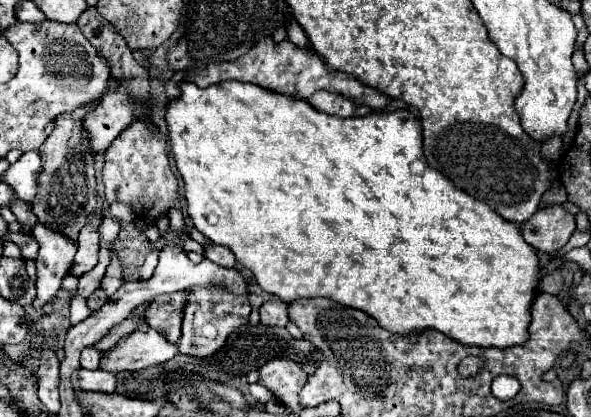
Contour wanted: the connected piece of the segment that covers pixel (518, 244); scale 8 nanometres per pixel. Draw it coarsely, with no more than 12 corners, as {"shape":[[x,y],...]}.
{"shape":[[227,81],[165,119],[193,225],[281,301],[529,339],[517,225],[413,113]]}

